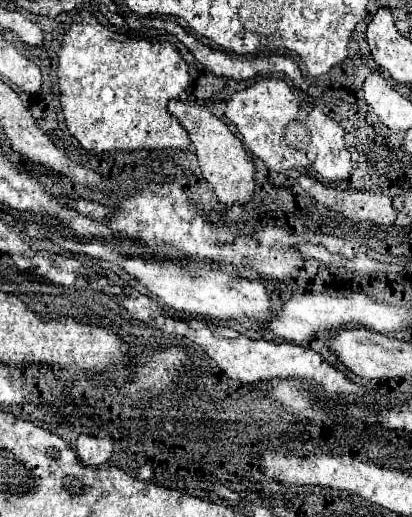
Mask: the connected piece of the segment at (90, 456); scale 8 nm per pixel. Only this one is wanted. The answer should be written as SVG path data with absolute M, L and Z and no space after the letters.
M80 435L76 441L76 455L84 465L100 467L112 455L112 439L108 435Z

